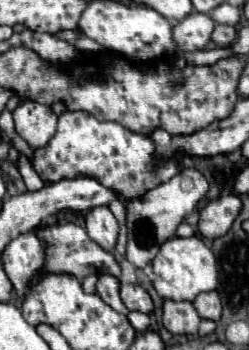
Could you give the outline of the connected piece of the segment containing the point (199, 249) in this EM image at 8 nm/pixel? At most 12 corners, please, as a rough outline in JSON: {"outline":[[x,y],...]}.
{"outline":[[198,236],[164,242],[152,268],[162,298],[192,302],[218,286]]}

